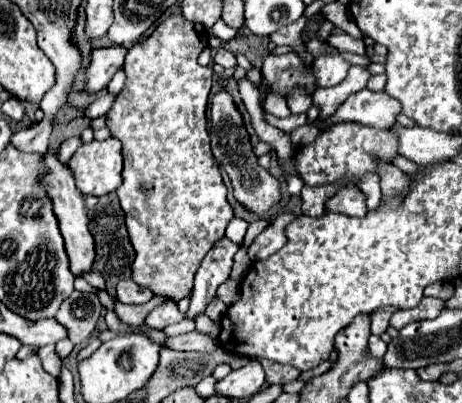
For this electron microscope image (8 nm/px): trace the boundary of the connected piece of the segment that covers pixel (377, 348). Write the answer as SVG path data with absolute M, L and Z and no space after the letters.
M371 335L371 337L369 337L369 355L373 355L373 357L383 357L385 351L387 351L387 343L383 343L379 335Z

